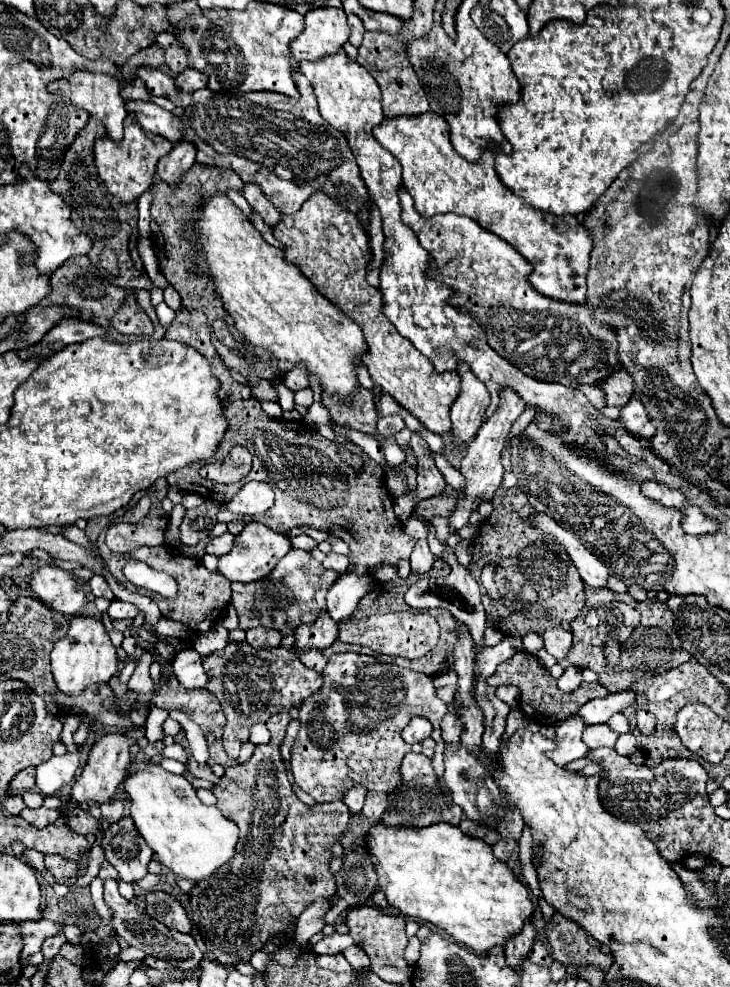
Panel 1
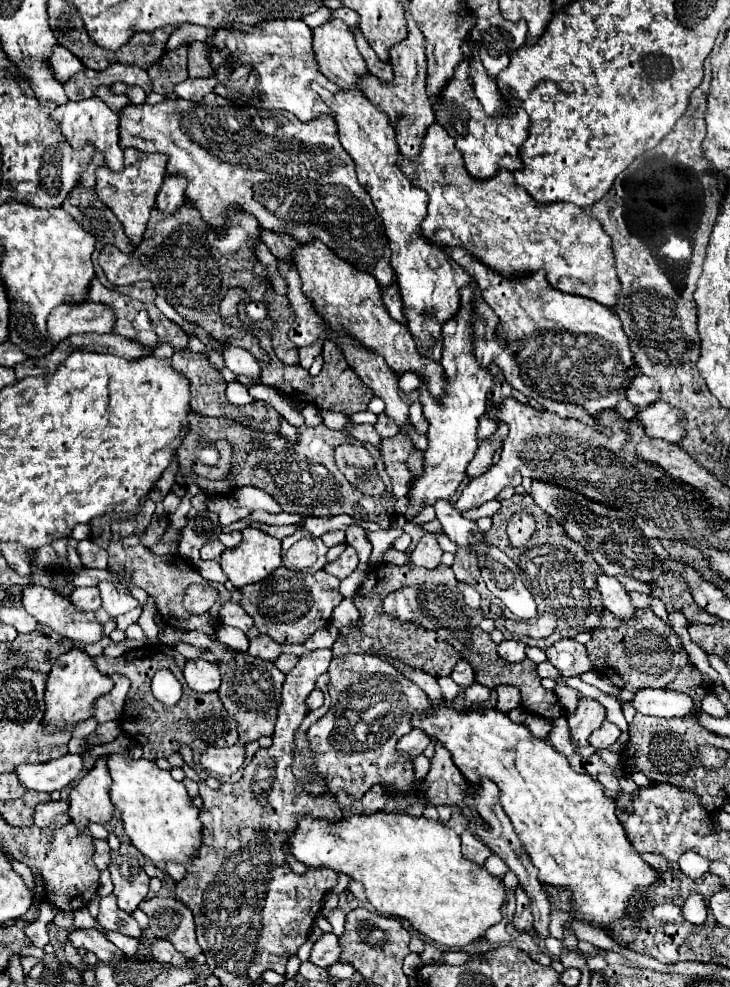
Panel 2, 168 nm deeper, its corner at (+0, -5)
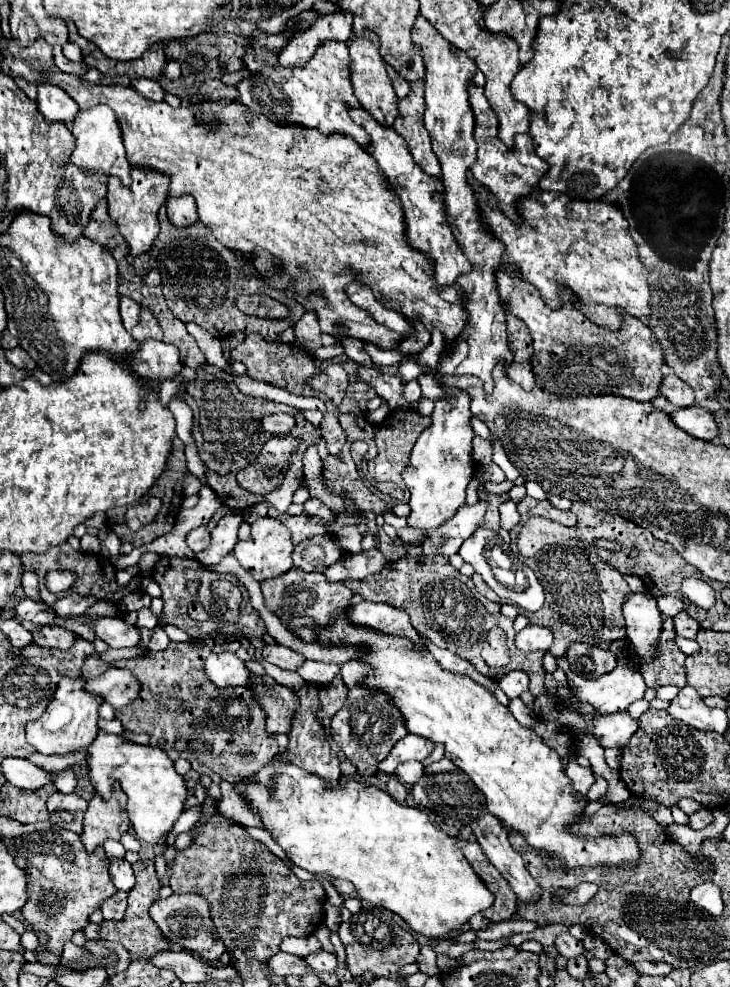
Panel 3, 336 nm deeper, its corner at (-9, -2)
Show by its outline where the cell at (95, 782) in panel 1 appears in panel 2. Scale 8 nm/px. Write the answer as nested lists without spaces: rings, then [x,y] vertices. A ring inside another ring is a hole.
[[[104,756],[98,758],[94,768],[72,788],[70,792],[70,818],[82,834],[90,822],[106,824],[114,814],[110,802],[110,772],[104,764]]]

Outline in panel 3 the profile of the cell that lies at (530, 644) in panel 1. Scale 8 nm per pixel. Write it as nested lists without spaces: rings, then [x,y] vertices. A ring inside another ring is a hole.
[[[559,657],[559,659],[557,659],[557,665],[567,673],[571,691],[573,691],[581,701],[587,701],[587,703],[595,709],[595,715],[609,715],[609,713],[625,711],[633,701],[643,699],[645,689],[647,689],[647,687],[645,687],[645,681],[643,681],[643,677],[641,677],[641,673],[639,673],[639,669],[637,669],[637,665],[635,665],[633,661],[629,661],[629,659],[619,659],[617,667],[615,667],[611,673],[605,673],[605,675],[601,675],[599,679],[593,679],[593,681],[583,679],[583,677],[579,677],[577,673],[573,673],[573,671],[569,669],[569,663],[567,663],[565,657]]]

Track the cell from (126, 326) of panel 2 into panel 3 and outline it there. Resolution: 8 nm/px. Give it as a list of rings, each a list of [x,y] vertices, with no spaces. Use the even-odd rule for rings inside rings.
[[[141,307],[141,321],[131,329],[131,335],[135,339],[163,339],[157,319],[153,319],[153,313],[149,313],[149,309],[145,307]]]

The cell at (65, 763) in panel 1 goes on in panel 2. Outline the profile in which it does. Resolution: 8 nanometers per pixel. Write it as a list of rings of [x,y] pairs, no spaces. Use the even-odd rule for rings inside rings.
[[[66,754],[44,764],[18,764],[14,774],[26,790],[54,792],[72,784],[82,772],[82,756]]]

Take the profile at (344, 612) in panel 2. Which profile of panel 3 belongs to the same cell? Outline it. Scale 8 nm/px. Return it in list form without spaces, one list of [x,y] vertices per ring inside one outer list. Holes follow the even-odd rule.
[[[361,601],[357,605],[351,605],[347,609],[347,619],[357,625],[357,627],[369,627],[385,635],[393,637],[405,637],[413,643],[413,649],[419,653],[427,653],[427,643],[419,637],[419,633],[413,629],[409,623],[409,617],[403,609],[395,609],[385,603],[371,603],[371,601]]]

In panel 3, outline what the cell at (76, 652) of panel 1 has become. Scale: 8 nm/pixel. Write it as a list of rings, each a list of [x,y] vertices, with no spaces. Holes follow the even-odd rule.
[[[63,677],[57,685],[57,691],[53,695],[53,701],[49,703],[49,707],[45,709],[45,713],[37,719],[27,723],[25,731],[27,731],[27,741],[45,755],[51,753],[73,753],[79,751],[83,747],[89,747],[93,743],[93,739],[97,737],[97,721],[99,721],[99,705],[105,699],[101,695],[89,693],[85,691],[85,679],[79,677]]]

